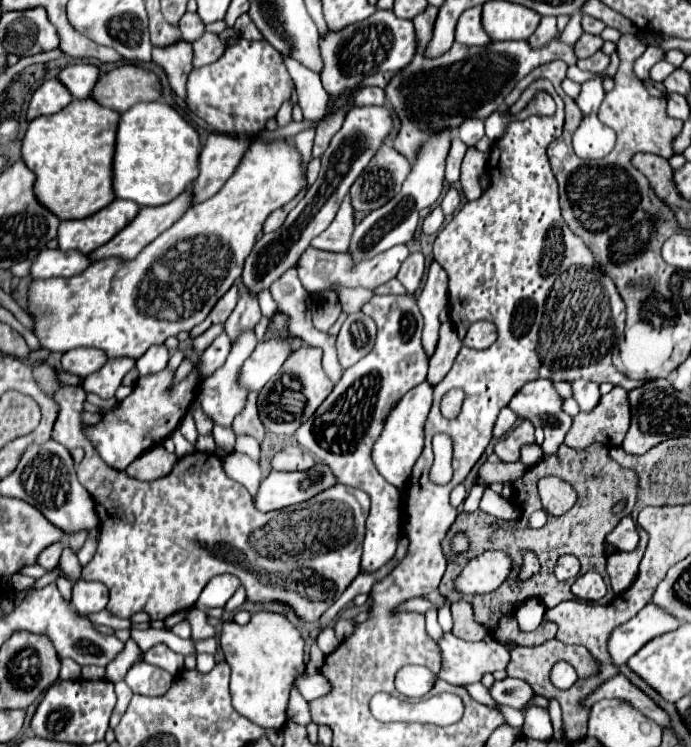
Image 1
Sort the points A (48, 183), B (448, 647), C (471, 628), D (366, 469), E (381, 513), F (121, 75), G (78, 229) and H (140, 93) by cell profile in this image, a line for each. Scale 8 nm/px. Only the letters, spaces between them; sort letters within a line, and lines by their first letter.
A
B
C
D E
F H
G

